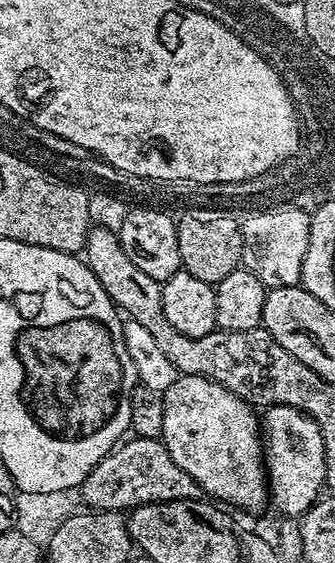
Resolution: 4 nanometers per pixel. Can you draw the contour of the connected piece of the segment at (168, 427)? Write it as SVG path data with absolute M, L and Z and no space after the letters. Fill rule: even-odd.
M178 376L177 381L171 383L171 387L167 387L163 396L165 406L160 440L165 442L171 459L175 459L175 463L179 463L179 467L183 467L183 471L187 471L191 479L195 479L202 494L210 493L210 498L226 506L238 505L241 509L261 509L267 505L269 491L263 460L263 438L259 428L258 414L253 414L256 413L254 406L239 399L239 395L227 391L227 387L206 377Z

